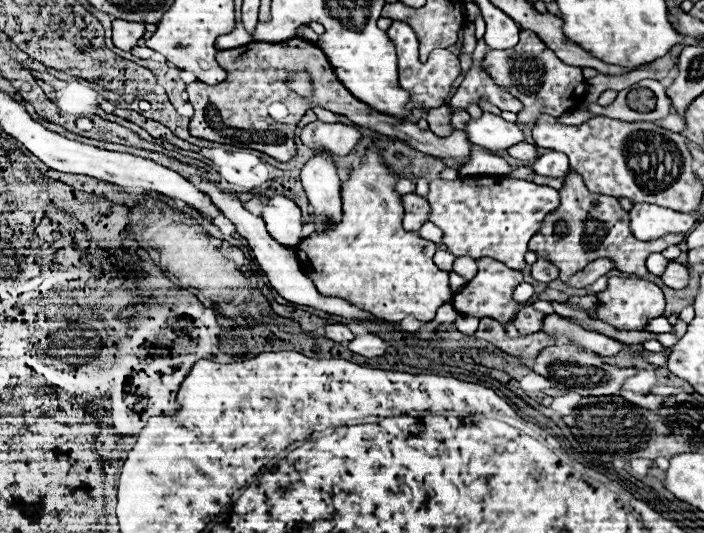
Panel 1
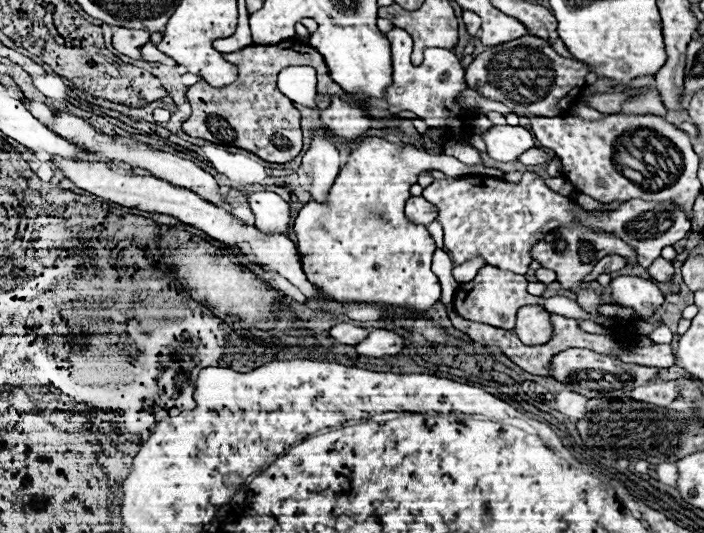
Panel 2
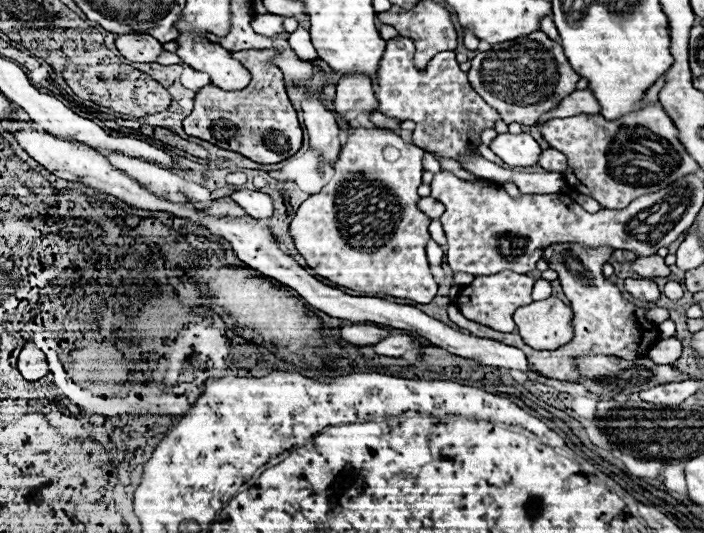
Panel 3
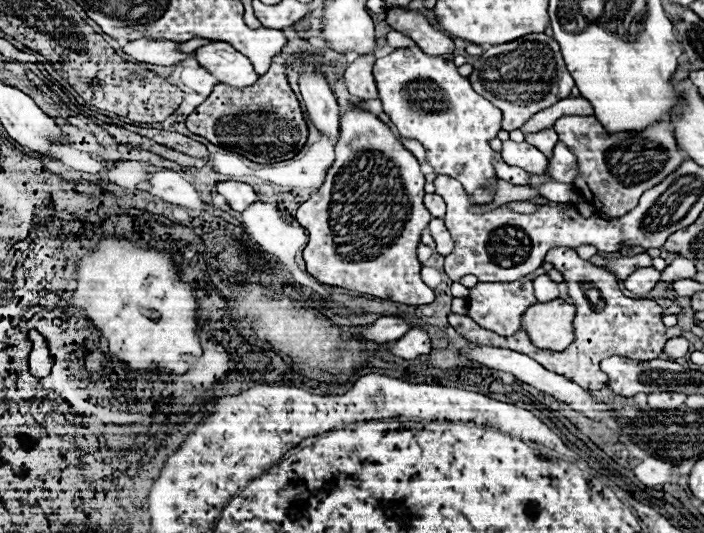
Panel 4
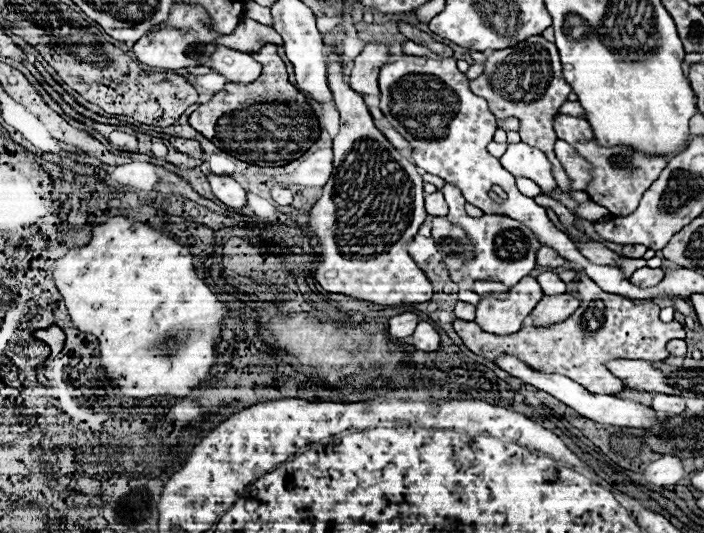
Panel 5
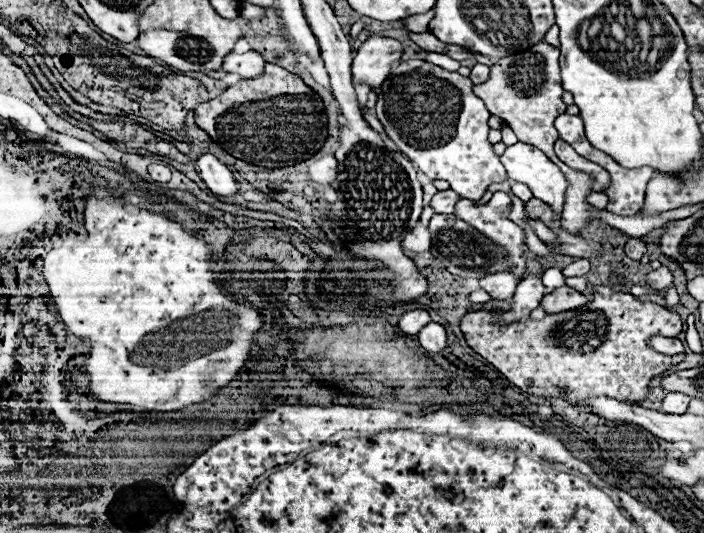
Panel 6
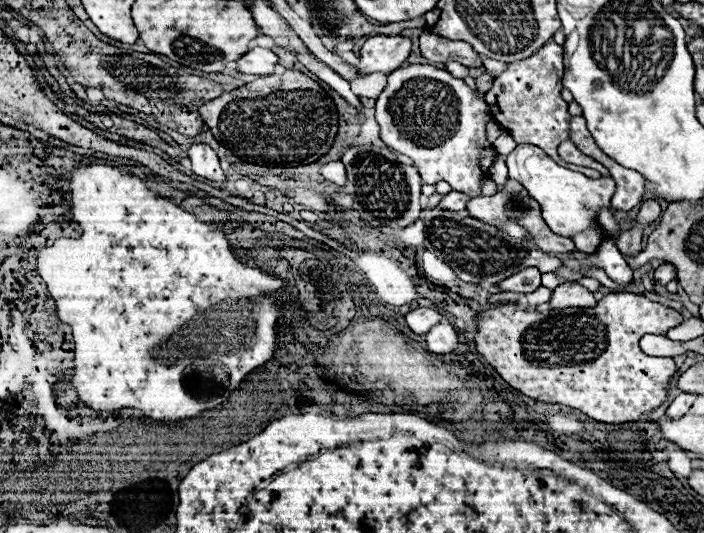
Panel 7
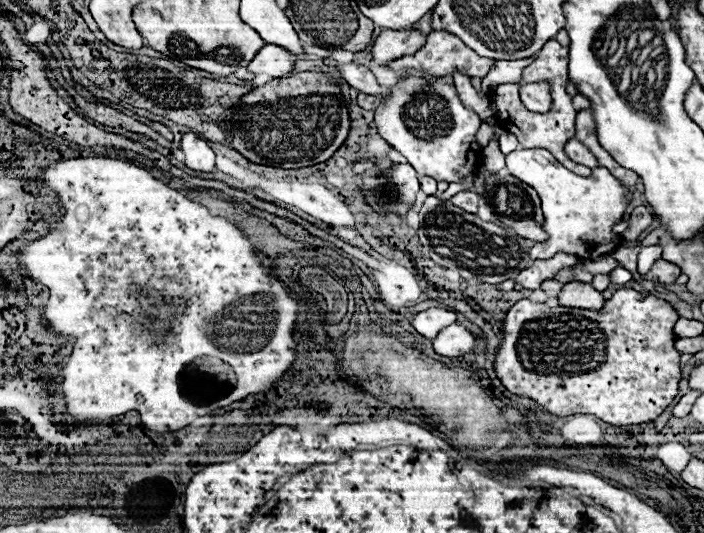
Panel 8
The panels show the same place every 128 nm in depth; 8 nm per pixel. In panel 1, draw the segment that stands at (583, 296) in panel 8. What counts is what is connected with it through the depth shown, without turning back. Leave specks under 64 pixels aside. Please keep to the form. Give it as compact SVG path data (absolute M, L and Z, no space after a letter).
M526 306L526 308L522 308L522 310L516 314L516 318L512 320L512 324L518 328L520 334L526 336L526 334L538 332L542 320L544 320L544 314L542 314L542 312L534 310L532 306Z

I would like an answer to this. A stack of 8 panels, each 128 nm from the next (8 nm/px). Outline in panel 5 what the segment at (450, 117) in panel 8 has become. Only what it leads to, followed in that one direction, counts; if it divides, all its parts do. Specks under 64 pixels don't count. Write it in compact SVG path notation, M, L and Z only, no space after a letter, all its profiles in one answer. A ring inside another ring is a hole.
M402 54L398 60L394 60L394 62L388 62L388 64L384 64L382 68L380 68L380 72L378 72L378 84L380 84L380 108L382 108L382 112L384 112L384 116L392 122L392 126L408 140L408 142L412 142L414 144L414 152L412 152L412 158L414 158L414 164L416 166L420 166L420 168L424 168L428 174L434 174L434 176L440 176L442 180L446 180L446 182L450 182L450 184L456 184L456 188L460 188L462 190L462 194L464 194L464 198L466 198L466 202L470 202L470 204L474 204L474 206L478 206L480 210L484 210L486 214L506 214L506 216L510 216L510 218L514 218L514 220L520 220L522 224L528 224L534 232L536 232L536 236L540 236L540 242L544 244L544 246L550 246L550 248L554 248L554 250L558 250L564 258L568 258L570 262L578 262L580 266L582 266L582 270L586 270L586 274L596 282L596 284L600 284L600 288L604 288L604 292L612 292L612 294L622 294L622 296L628 296L628 298L650 298L650 292L648 290L644 290L644 288L636 288L634 284L630 284L628 280L624 280L622 278L622 274L620 274L620 270L618 268L612 268L612 266L598 266L598 264L592 264L592 262L588 262L580 252L578 252L578 248L576 248L576 244L564 234L564 232L560 232L550 220L548 220L548 216L546 216L546 210L542 208L542 206L538 206L532 198L528 198L528 196L522 196L520 192L518 192L518 188L516 188L516 184L514 184L514 176L510 174L510 172L506 172L502 166L500 166L500 162L498 162L498 158L494 158L488 150L486 150L486 146L492 142L492 138L494 138L494 132L496 132L496 116L492 114L492 110L488 108L488 102L484 100L484 98L478 98L476 94L472 94L470 92L470 88L468 88L468 78L456 68L456 58L442 58L442 60L434 60L434 58L428 58L428 56L408 56L408 54ZM458 110L458 112L456 112ZM442 116L452 116L450 118L450 122L446 124L446 122L440 122L442 120ZM446 124L446 126L444 126ZM492 186L500 186L504 192L506 192L506 198L502 198L502 200L492 200L490 196L488 196L488 192L492 190Z

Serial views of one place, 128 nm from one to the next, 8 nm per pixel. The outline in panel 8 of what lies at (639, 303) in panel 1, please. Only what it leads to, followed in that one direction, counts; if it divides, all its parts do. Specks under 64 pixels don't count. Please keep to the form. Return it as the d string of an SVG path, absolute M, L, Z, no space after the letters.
M658 260L654 262L654 266L650 268L648 274L644 274L646 280L652 280L652 282L662 282L662 284L674 284L674 280L680 276L680 268L672 262L666 262L666 260Z

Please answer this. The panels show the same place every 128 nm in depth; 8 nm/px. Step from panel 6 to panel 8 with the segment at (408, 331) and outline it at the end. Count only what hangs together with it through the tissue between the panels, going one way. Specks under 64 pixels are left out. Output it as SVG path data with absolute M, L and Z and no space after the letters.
M428 308L428 310L418 312L414 316L412 326L424 338L432 340L432 336L436 336L436 332L440 332L440 328L444 328L448 324L454 324L454 322L456 322L456 312L446 310L446 308Z

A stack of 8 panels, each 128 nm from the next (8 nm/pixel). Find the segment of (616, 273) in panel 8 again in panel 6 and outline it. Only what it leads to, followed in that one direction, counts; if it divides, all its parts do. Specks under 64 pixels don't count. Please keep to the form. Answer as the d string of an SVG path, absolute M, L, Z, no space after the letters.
M574 260L568 266L562 268L564 276L584 276L590 270L590 262L588 260Z

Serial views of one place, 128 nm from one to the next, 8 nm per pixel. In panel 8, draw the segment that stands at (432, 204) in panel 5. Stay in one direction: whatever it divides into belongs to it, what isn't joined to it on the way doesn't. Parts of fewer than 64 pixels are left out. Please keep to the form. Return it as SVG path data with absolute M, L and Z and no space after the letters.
M472 190L458 192L456 196L452 196L450 202L452 202L454 206L458 206L458 208L464 208L464 210L470 212L470 214L476 214L476 210L478 210L478 194L472 192Z

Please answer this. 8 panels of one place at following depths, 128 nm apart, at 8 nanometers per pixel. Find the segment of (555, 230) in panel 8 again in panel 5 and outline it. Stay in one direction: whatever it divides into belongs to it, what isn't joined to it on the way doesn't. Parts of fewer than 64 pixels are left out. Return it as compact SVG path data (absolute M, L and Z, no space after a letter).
M524 142L508 144L506 154L500 158L502 166L514 176L526 176L534 180L544 192L552 192L556 188L556 180L552 176L552 166L546 160L544 152L532 148Z

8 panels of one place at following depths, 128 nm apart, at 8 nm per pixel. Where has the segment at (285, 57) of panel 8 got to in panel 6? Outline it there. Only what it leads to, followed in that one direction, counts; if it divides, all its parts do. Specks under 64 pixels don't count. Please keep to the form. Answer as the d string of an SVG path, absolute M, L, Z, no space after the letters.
M248 50L244 54L238 52L228 52L222 62L222 70L240 74L240 78L256 78L264 72L264 58L262 54Z

